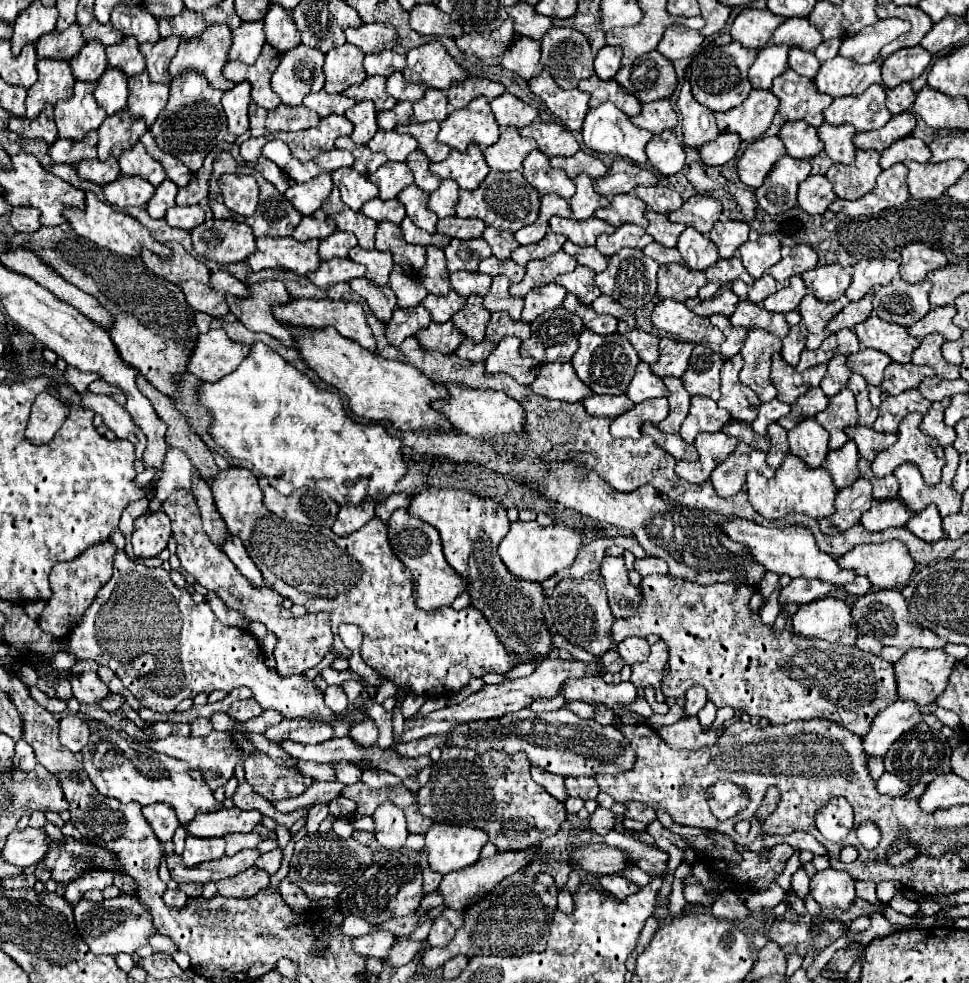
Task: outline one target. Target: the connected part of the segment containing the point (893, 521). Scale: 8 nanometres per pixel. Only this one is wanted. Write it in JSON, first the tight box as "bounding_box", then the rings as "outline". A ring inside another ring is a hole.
{"bounding_box":[860,497,914,531],"outline":[[[900,497],[884,499],[884,501],[872,501],[872,507],[862,515],[860,523],[868,531],[884,531],[888,527],[904,527],[908,519],[914,513],[906,507],[906,503]]]}

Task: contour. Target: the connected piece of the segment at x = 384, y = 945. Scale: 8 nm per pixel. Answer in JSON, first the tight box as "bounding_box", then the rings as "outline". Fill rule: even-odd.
{"bounding_box":[354,931,396,959],"outline":[[[372,931],[368,935],[354,939],[354,951],[366,957],[386,959],[394,941],[396,941],[396,935],[392,931]]]}

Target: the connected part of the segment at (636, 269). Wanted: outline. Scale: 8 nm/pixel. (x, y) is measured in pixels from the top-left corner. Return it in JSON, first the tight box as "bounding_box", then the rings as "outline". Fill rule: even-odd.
{"bounding_box":[594,249,658,309],"outline":[[[620,249],[616,255],[612,255],[608,259],[608,267],[602,273],[596,273],[594,281],[596,287],[602,291],[602,295],[608,295],[612,299],[616,299],[620,305],[628,307],[628,309],[640,309],[646,303],[652,301],[652,297],[656,295],[656,271],[658,271],[658,263],[654,259],[648,259],[640,249]]]}

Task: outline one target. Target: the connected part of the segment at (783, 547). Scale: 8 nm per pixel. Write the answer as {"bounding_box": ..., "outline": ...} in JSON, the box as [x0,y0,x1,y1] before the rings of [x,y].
{"bounding_box":[720,519,856,587],"outline":[[[728,519],[728,521],[720,523],[720,529],[728,537],[732,537],[736,543],[744,543],[744,549],[748,551],[748,555],[752,555],[752,559],[756,559],[756,563],[764,565],[766,571],[772,571],[776,575],[788,575],[792,579],[796,579],[796,577],[822,579],[822,581],[828,581],[828,583],[840,585],[840,587],[850,583],[856,577],[856,573],[852,573],[850,569],[838,567],[834,557],[820,551],[814,541],[814,535],[806,527],[774,529],[774,527],[756,525],[754,521],[746,521],[746,519]]]}

